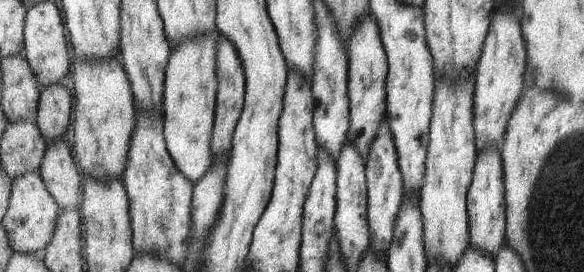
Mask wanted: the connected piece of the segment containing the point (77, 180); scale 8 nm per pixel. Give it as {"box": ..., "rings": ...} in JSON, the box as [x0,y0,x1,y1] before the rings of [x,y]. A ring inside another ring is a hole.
{"box":[39,140,84,210],"rings":[[[60,140],[47,147],[39,171],[62,210],[79,209],[80,187],[83,187],[84,175],[78,173],[66,142]]]}

